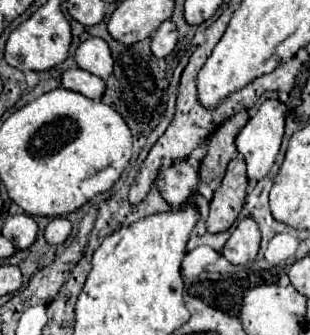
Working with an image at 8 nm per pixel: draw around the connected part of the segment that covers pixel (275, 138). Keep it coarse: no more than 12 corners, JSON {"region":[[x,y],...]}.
{"region":[[265,100],[235,146],[249,180],[269,174],[285,130],[285,106]]}

